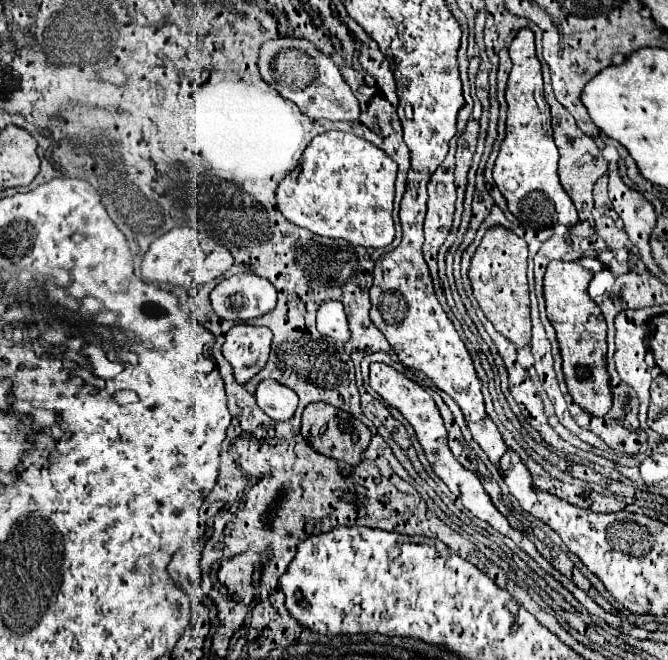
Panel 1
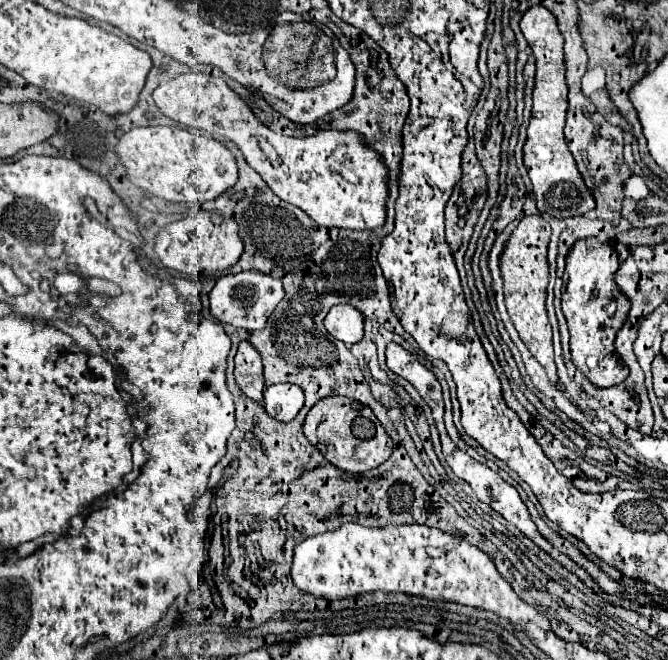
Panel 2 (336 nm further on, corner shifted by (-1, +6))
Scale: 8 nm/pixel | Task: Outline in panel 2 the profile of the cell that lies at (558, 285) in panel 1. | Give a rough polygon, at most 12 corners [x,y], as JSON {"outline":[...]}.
{"outline":[[614,242],[566,256],[562,312],[572,362],[620,384],[616,332],[630,300],[614,282]]}

